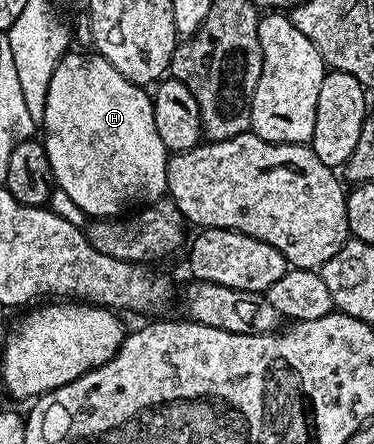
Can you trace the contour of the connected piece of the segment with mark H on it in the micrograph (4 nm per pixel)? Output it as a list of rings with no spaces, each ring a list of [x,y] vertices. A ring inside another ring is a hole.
[[[67,51],[48,82],[48,100],[40,121],[46,127],[50,175],[84,214],[118,218],[143,202],[163,199],[168,153],[156,134],[151,93],[120,74],[97,52],[74,51]]]

